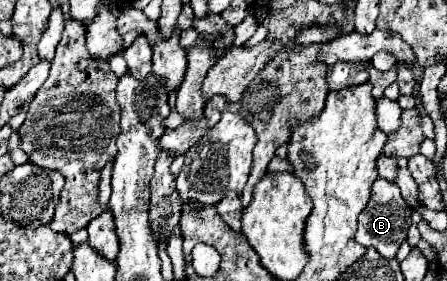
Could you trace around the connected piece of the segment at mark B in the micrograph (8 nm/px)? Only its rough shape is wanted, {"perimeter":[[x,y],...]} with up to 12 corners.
{"perimeter":[[378,178],[358,218],[356,242],[396,256],[410,210]]}

